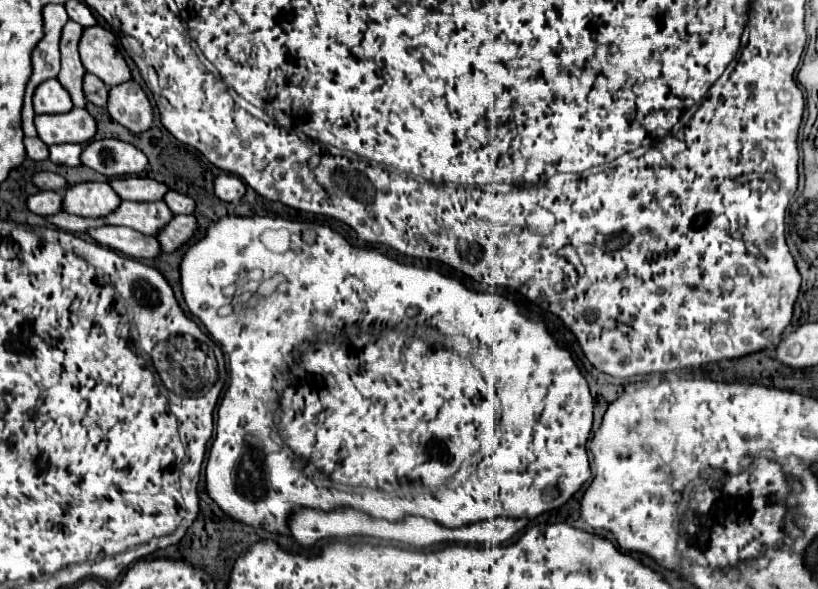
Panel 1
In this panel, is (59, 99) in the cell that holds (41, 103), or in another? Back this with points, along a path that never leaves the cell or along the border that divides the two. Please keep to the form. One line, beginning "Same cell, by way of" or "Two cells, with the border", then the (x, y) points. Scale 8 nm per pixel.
Same cell, by way of (48, 107)

